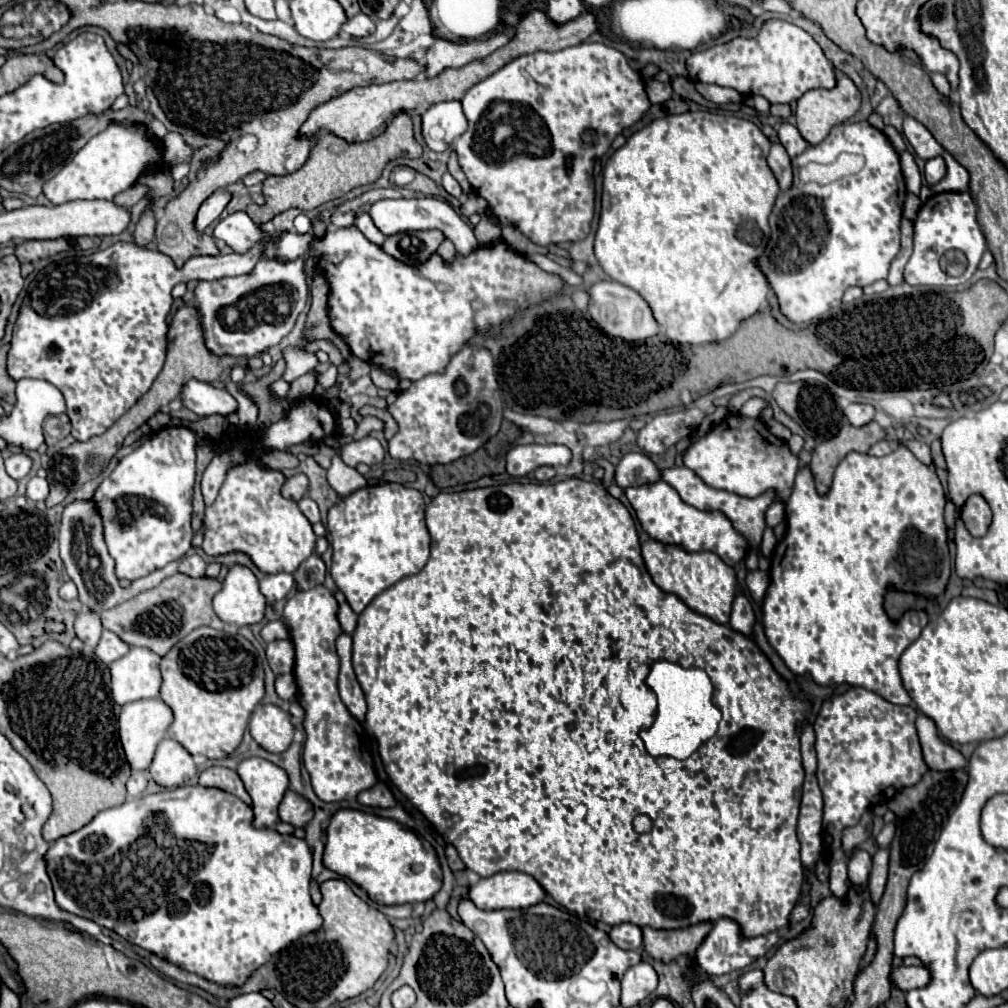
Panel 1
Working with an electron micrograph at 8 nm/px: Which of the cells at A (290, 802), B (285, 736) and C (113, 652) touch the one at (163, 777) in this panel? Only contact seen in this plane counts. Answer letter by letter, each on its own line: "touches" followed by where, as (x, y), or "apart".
A: apart
B: apart
C: apart

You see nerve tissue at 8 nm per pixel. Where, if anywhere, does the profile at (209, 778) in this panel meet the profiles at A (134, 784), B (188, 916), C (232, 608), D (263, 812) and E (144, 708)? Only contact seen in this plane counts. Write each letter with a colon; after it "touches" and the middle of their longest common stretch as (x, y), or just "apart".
A: apart
B: touches (224, 791)
C: apart
D: touches (243, 786)
E: apart

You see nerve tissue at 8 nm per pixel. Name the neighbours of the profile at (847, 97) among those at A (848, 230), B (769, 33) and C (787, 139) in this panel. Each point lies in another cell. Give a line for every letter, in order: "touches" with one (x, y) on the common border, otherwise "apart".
A: touches (829, 131)
B: touches (818, 87)
C: touches (800, 133)

